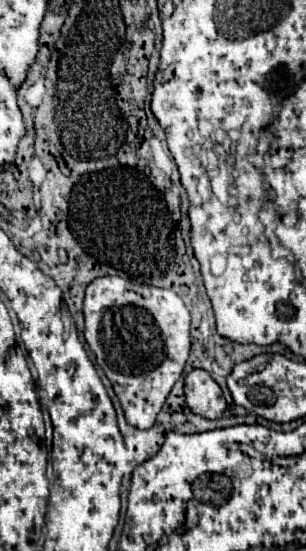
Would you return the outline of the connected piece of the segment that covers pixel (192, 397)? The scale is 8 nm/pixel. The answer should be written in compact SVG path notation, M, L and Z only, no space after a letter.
M192 370L184 382L184 394L188 408L204 418L220 418L226 410L226 402L220 386L206 370Z

